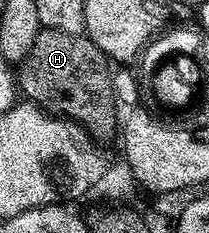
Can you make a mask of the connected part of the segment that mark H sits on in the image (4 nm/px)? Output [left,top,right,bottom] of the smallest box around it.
[16,28,116,142]

